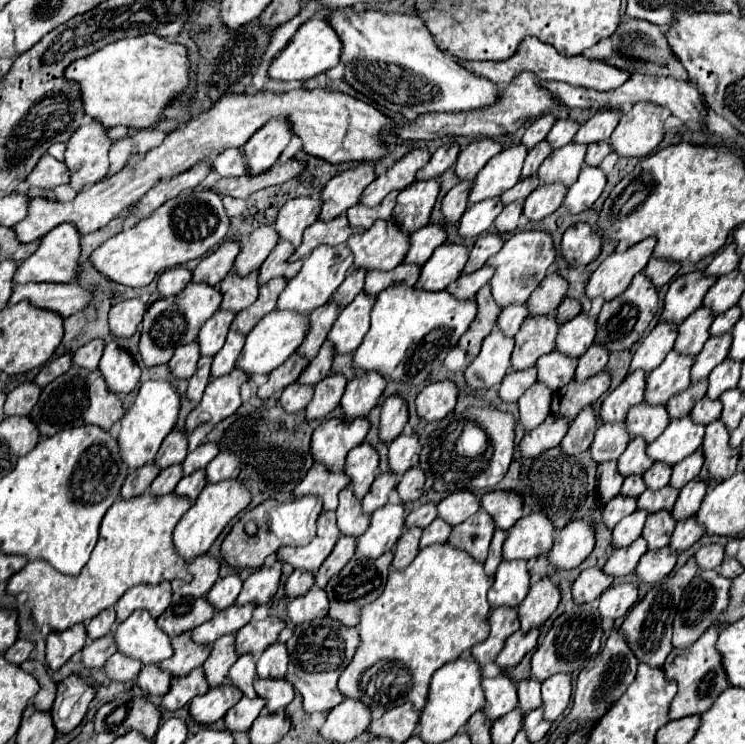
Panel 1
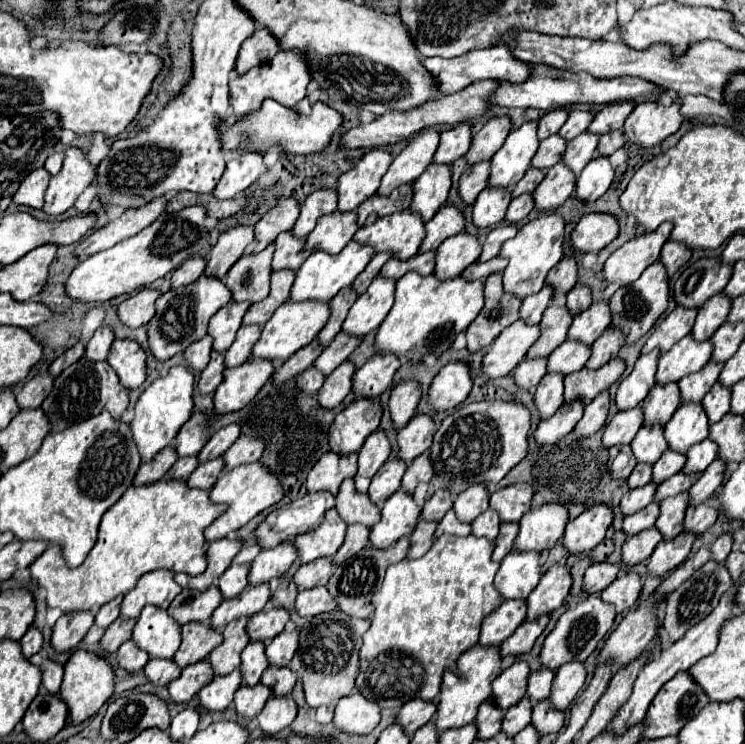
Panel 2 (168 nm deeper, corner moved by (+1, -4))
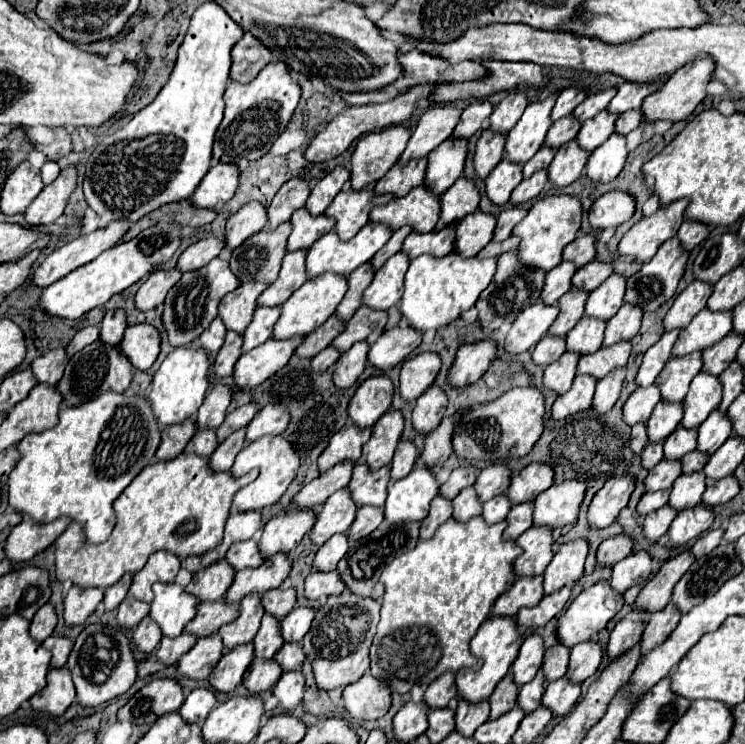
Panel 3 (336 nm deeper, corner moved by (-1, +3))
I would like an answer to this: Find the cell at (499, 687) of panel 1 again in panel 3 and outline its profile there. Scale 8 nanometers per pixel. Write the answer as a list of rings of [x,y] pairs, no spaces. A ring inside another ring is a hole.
[[[530,634],[524,644],[520,646],[518,658],[512,662],[510,670],[514,676],[514,682],[518,686],[524,686],[526,682],[530,682],[538,668],[542,666],[542,656],[544,656],[544,642],[538,634]]]

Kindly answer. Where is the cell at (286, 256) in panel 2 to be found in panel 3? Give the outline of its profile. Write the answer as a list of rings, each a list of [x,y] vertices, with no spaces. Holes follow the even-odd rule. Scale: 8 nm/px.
[[[300,208],[292,214],[292,232],[288,238],[288,252],[308,250],[318,238],[328,234],[334,228],[334,220],[326,216],[310,216],[306,208]]]

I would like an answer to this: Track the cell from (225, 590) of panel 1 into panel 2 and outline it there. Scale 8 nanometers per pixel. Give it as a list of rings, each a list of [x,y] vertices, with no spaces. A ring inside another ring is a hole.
[[[232,563],[220,577],[220,591],[224,595],[224,599],[232,599],[234,595],[238,595],[246,585],[248,585],[248,565],[238,565]]]

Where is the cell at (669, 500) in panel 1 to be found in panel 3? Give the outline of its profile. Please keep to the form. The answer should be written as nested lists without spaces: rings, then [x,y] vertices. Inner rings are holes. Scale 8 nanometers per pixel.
[[[694,450],[694,452],[690,452],[690,454],[686,454],[682,460],[680,460],[680,464],[682,464],[682,474],[690,474],[690,472],[700,472],[704,466],[706,466],[706,462],[708,462],[708,458],[706,458],[706,454],[702,454],[702,452],[698,452],[698,450]]]

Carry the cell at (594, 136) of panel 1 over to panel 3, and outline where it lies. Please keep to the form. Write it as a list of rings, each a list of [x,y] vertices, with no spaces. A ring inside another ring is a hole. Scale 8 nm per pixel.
[[[626,82],[618,88],[616,96],[610,100],[608,104],[608,112],[610,114],[622,114],[628,110],[634,110],[642,104],[642,98],[646,98],[646,94],[652,94],[658,86],[646,86],[646,84],[636,84],[636,82]]]

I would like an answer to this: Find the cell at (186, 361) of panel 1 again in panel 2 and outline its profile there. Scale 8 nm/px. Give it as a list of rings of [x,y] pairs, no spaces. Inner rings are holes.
[[[206,335],[204,339],[200,339],[188,347],[184,351],[184,357],[186,357],[186,363],[194,371],[202,371],[210,361],[210,353],[212,353],[212,337]]]

